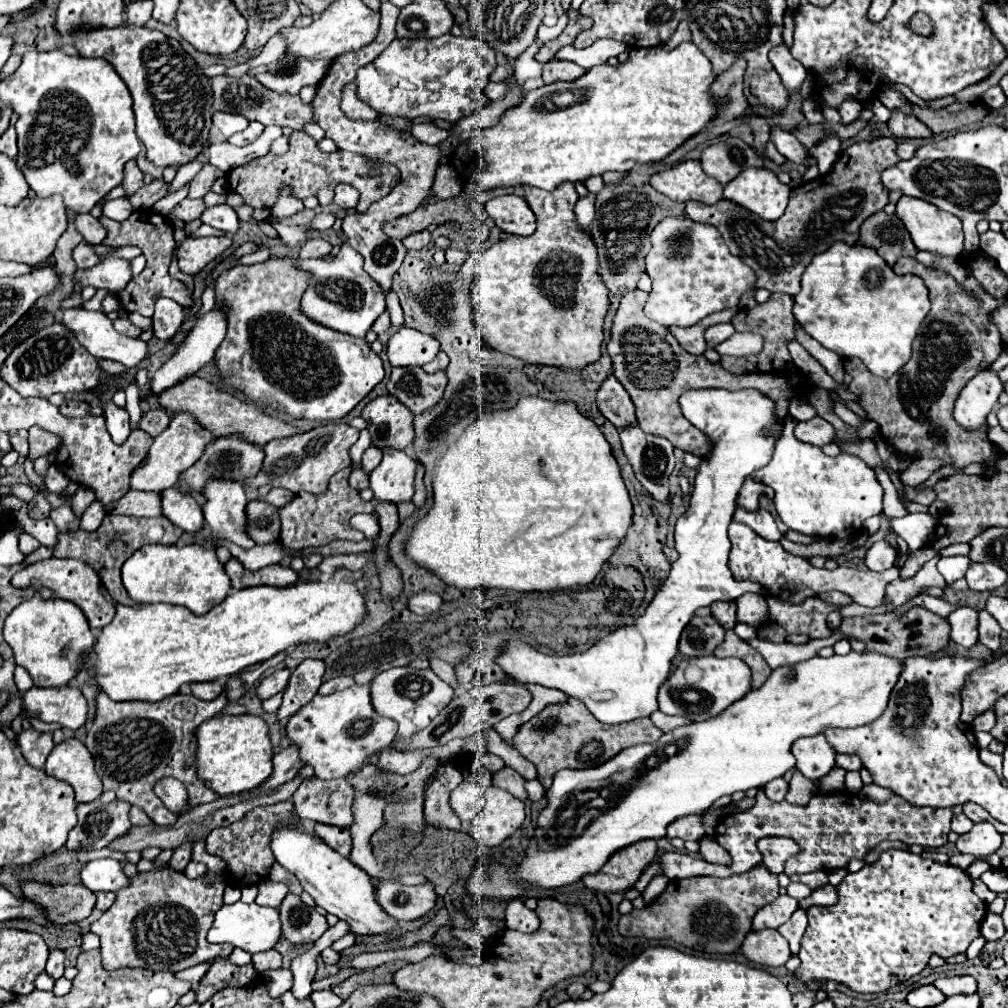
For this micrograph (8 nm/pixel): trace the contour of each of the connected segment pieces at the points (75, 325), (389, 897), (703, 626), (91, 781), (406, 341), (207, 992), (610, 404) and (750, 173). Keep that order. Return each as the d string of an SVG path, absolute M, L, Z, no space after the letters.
M82 307L76 309L68 309L64 313L62 323L74 331L74 335L78 337L78 341L88 349L90 355L98 357L98 359L112 359L112 361L120 361L124 367L132 369L132 367L140 367L142 361L148 357L148 343L142 339L132 339L126 337L122 333L118 333L112 327L112 321L102 313L102 311L86 311Z
M380 881L374 889L378 905L398 921L420 919L436 905L436 891L432 883L408 887L392 881Z
M692 617L680 637L680 653L686 657L712 655L714 647L724 639L724 629L714 617Z
M66 739L56 745L44 771L50 777L66 781L76 793L76 803L92 803L102 795L102 783L94 771L94 759L78 739Z
M400 327L388 341L388 361L392 367L424 367L440 351L440 343L416 329Z
M216 959L210 965L204 979L200 979L200 983L194 987L196 1003L208 1001L214 993L218 993L224 987L244 987L256 975L258 973L256 973L252 963L244 965L244 967L238 967L238 965L232 965L228 959Z
M610 375L600 391L598 391L598 409L604 417L610 419L610 423L622 431L630 425L636 423L636 413L634 413L634 403L632 399L626 395L626 389L618 383L618 379L614 375Z
M746 169L744 173L740 173L738 177L734 177L726 187L724 187L724 199L738 203L740 207L760 215L766 221L776 221L784 215L786 205L788 205L788 195L790 195L790 187L782 185L778 181L778 177L766 169Z

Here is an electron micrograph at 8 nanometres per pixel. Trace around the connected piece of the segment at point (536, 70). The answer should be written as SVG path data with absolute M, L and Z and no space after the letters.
M534 41L518 59L516 59L516 79L520 83L524 83L526 79L532 79L532 77L540 77L542 73L542 65L534 59L534 55L538 53L538 49L542 47L542 41Z

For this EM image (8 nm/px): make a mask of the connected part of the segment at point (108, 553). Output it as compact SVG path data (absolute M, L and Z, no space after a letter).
M106 515L102 525L98 527L98 531L88 533L88 531L72 531L72 533L58 533L58 543L54 549L54 557L74 557L74 559L82 559L84 563L90 563L92 567L96 567L96 573L102 577L102 585L106 587L106 591L112 595L112 599L120 605L136 605L136 601L132 601L122 585L120 579L120 567L124 565L124 561L134 555L140 547L150 545L150 543L162 543L162 545L174 545L180 539L182 531L168 523L168 519L164 517L154 517L154 519L146 519L146 517L120 517L120 515Z

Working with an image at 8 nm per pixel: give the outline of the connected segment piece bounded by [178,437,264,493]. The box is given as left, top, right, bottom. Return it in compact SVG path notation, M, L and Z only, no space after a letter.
M218 437L214 443L210 443L204 451L204 455L200 457L200 461L196 461L188 471L184 471L180 475L180 481L178 481L178 487L180 491L188 493L190 489L196 489L198 493L204 489L206 481L212 479L212 477L220 477L220 479L236 479L236 481L242 481L250 475L256 475L260 471L260 465L262 465L262 449L252 445L252 443L246 443L238 437Z

